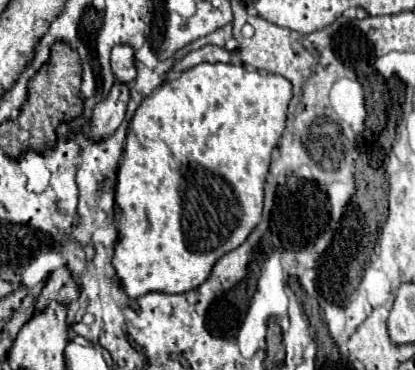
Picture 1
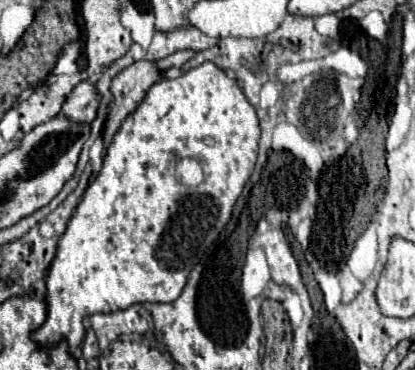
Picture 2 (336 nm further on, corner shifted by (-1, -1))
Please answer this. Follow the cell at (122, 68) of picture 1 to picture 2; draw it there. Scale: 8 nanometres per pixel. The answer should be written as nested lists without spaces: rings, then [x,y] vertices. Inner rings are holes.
[[[83,80],[65,100],[61,114],[77,122],[93,122],[101,104],[101,94],[91,80]]]

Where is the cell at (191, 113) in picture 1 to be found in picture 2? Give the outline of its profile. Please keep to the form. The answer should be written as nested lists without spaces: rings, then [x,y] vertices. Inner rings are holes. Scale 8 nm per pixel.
[[[205,62],[184,70],[179,78],[155,82],[137,110],[125,118],[107,150],[103,168],[87,186],[59,240],[55,260],[47,274],[47,320],[33,330],[33,342],[43,348],[53,348],[63,338],[67,340],[69,354],[75,354],[85,336],[85,316],[129,308],[139,302],[173,302],[179,298],[193,264],[201,260],[231,220],[233,208],[257,162],[257,114],[241,86],[237,90],[233,86],[235,78],[225,76],[213,62]],[[181,158],[195,158],[201,164],[205,178],[199,186],[191,188],[177,180],[175,166]]]

